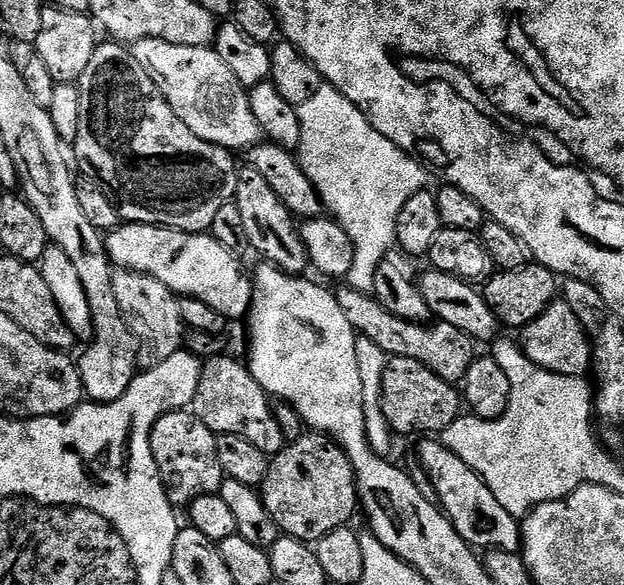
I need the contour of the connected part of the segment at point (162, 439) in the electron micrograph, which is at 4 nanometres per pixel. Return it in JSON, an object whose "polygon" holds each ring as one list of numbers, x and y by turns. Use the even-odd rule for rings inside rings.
{"polygon":[[191,410,167,412,151,431,153,458,159,467,163,485,172,505,189,506,202,496,214,496,225,479,217,458,217,436]]}

